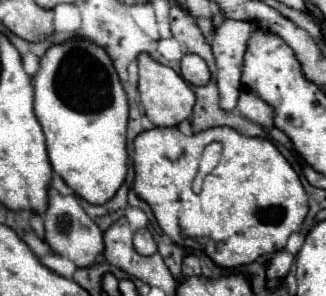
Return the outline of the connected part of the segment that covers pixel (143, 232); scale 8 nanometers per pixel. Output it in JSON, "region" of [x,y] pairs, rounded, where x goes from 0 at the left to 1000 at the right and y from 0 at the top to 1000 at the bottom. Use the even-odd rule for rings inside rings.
{"region":[[[423,774],[411,787],[411,834],[429,861],[472,861],[479,855],[479,821],[472,821],[454,774]]]}

